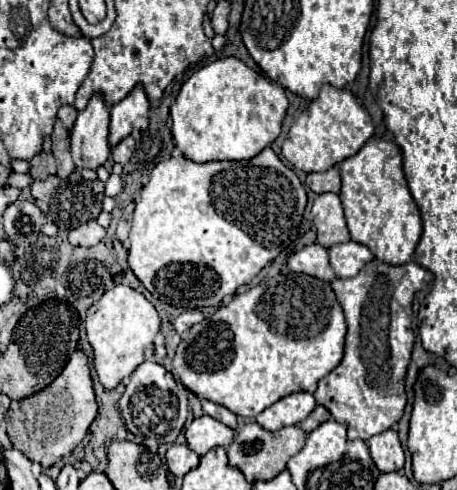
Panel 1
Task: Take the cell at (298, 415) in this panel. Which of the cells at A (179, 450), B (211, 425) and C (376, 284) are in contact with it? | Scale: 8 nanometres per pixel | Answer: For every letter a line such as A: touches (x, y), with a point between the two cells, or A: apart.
A: apart
B: apart
C: touches (311, 410)

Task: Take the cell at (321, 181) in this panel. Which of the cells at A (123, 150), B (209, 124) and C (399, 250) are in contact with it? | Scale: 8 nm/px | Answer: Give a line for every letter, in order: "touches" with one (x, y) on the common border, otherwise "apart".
A: apart
B: apart
C: touches (340, 178)

